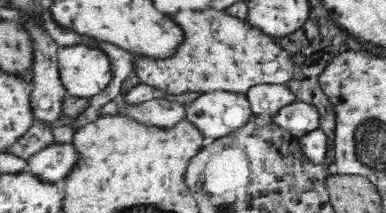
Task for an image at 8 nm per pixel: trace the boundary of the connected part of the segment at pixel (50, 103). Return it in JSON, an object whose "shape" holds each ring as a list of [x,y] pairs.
{"shape":[[[25,25],[34,40],[38,41],[38,60],[31,75],[31,103],[34,106],[35,118],[49,123],[57,123],[65,114],[65,100],[69,97],[63,84],[58,61],[59,47],[39,28]]]}

